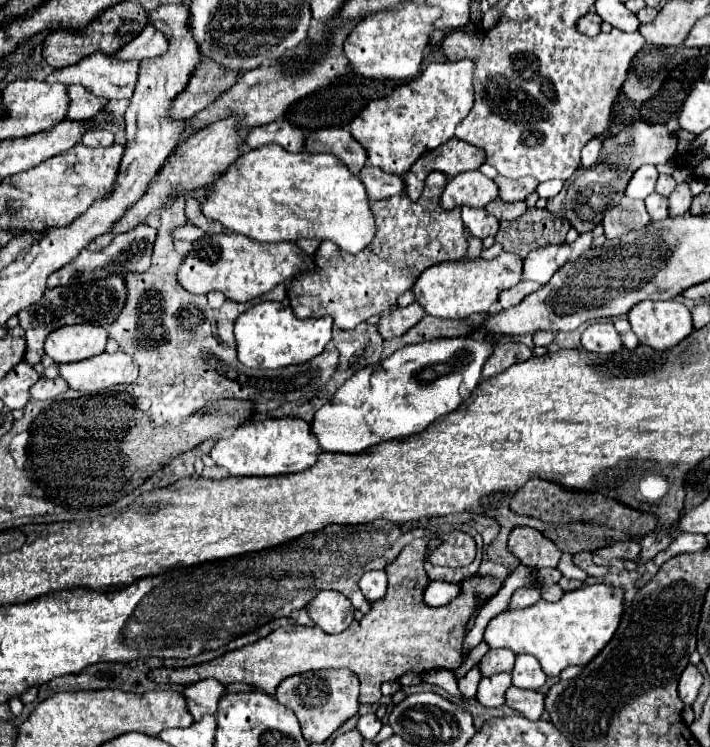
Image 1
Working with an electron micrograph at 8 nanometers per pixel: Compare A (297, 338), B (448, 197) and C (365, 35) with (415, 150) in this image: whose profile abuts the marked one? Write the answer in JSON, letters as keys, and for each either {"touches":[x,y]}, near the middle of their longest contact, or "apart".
{"A":"apart","B":"apart","C":{"touches":[414,77]}}

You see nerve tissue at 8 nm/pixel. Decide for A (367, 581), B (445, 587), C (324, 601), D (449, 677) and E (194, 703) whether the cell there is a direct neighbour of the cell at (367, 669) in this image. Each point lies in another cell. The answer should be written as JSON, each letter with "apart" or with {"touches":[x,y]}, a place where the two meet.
{"A":{"touches":[387,588]},"B":{"touches":[440,605]},"C":{"touches":[333,633]},"D":{"touches":[437,668]},"E":{"touches":[207,678]}}

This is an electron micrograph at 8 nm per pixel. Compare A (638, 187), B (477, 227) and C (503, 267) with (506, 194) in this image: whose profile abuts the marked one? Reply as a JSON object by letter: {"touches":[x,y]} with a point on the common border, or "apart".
{"A":"apart","B":"apart","C":"apart"}

